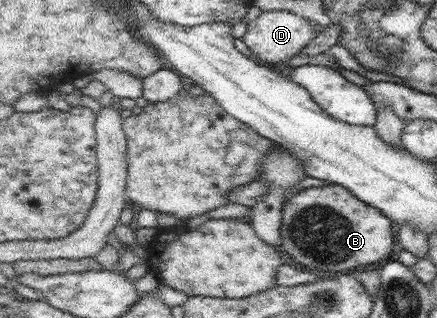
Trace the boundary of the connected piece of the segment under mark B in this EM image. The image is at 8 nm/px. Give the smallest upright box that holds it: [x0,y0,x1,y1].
[283,184,394,276]

